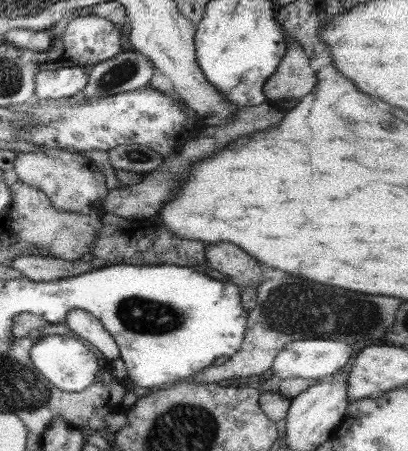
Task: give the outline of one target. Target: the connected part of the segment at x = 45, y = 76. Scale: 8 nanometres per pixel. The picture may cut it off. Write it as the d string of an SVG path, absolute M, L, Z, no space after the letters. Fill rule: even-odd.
M79 67L41 71L34 78L34 94L39 100L75 98L85 88L87 81L87 70Z

